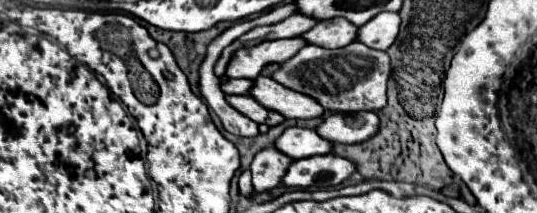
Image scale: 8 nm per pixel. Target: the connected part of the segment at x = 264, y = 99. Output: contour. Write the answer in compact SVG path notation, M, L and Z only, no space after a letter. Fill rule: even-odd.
M257 77L251 95L263 107L279 111L287 119L313 119L323 115L323 107L319 101L305 93L289 91L289 87L283 87L271 77Z

